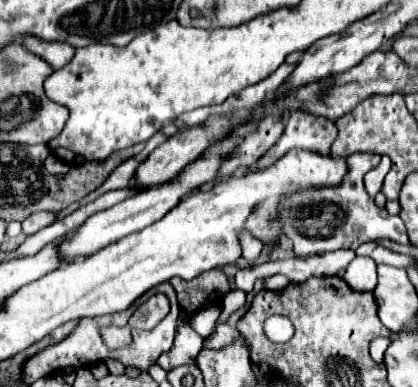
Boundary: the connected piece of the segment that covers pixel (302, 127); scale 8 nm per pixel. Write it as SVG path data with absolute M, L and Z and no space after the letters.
M293 112L287 118L285 132L279 138L279 142L275 142L263 154L261 160L247 166L243 172L247 174L251 172L251 168L267 168L267 164L275 164L275 160L279 160L293 148L311 150L327 156L331 150L331 144L335 142L335 136L337 136L335 122L323 116L307 116L307 112Z

